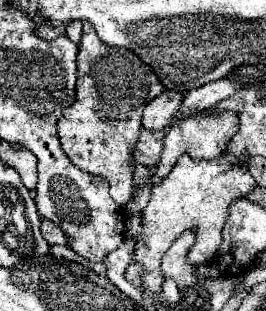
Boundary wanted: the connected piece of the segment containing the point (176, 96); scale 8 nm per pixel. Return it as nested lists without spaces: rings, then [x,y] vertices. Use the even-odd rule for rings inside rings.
[[[163,90],[155,100],[151,100],[151,104],[147,104],[147,108],[143,110],[143,128],[145,130],[163,130],[167,126],[171,126],[173,118],[179,114],[183,104],[183,94],[177,90]]]

